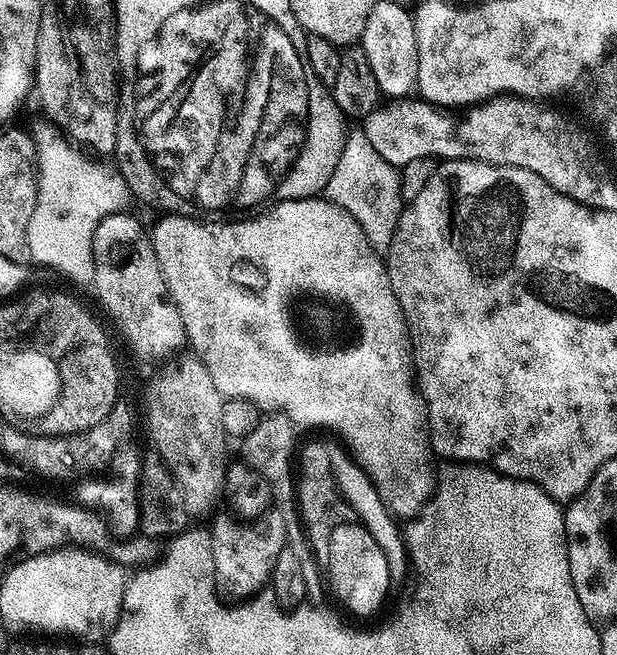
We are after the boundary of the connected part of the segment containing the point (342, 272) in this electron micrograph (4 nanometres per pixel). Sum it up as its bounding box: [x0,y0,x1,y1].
[150,198,434,516]

